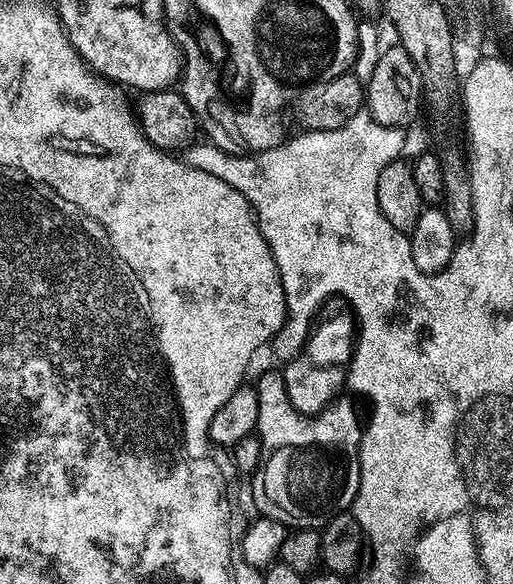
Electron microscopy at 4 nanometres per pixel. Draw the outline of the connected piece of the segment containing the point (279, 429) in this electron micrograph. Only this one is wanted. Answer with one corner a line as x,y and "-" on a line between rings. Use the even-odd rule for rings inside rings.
278,369
267,370
253,382
257,392
257,424
255,429
261,444
261,464
251,482
251,498
258,513
289,528
313,530
322,528
335,517
350,511
359,491
359,445
363,439
361,418
347,402
336,400
319,414
302,414
293,408
285,392
285,380

